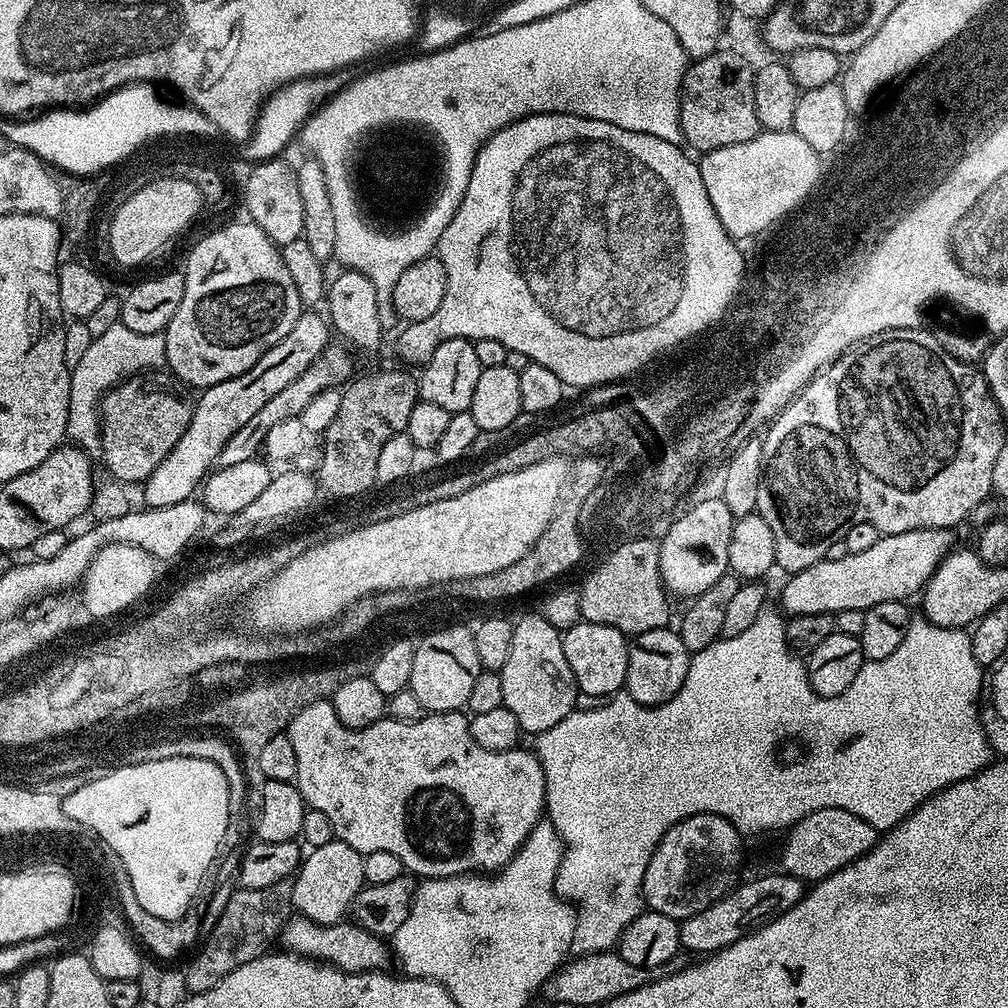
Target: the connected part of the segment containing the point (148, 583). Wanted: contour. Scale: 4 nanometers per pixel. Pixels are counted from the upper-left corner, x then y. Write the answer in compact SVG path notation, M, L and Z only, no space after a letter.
M104 545L94 554L78 591L84 599L84 608L92 616L116 616L123 608L140 600L156 580L157 561L138 546Z

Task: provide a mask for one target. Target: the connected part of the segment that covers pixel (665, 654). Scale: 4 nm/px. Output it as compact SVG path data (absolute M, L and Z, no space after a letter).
M665 626L646 630L646 634L638 634L628 645L628 665L624 688L627 695L634 698L634 702L646 708L657 708L664 704L674 694L680 692L682 682L686 682L690 653L682 642L679 631Z

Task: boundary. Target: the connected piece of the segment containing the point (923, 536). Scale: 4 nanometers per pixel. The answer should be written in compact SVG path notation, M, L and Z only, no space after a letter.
M919 528L910 530L902 534L893 536L881 535L870 550L862 550L862 554L848 554L837 560L822 559L814 566L810 566L801 572L793 572L787 577L788 581L784 584L784 593L781 594L780 600L784 603L783 611L792 616L802 614L818 614L819 612L838 613L842 610L858 610L859 608L867 610L878 602L887 600L907 601L908 596L912 596L921 591L925 584L935 574L935 570L944 557L953 551L951 528Z

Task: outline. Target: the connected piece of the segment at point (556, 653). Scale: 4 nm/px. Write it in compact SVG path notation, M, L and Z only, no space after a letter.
M541 614L524 616L513 623L514 643L510 645L510 658L501 670L504 707L518 718L525 733L539 734L558 726L577 707L576 679L566 662L562 632L551 625Z

